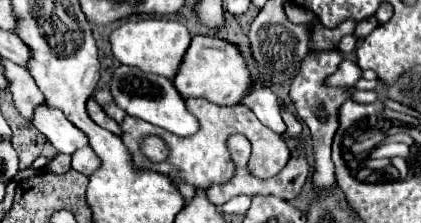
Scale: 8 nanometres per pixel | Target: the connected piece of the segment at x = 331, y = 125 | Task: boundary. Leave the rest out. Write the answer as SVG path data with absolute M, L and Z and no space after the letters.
M339 50L309 52L305 56L305 60L301 62L301 70L291 84L291 100L295 104L295 110L311 130L313 156L315 156L313 184L317 186L317 192L329 192L331 184L335 184L333 162L331 162L331 142L333 142L333 136L339 128L339 108L343 102L351 100L351 90L353 90L353 88L329 88L329 86L325 86L327 76L331 76L339 68L341 60L343 60L343 56L339 54Z

